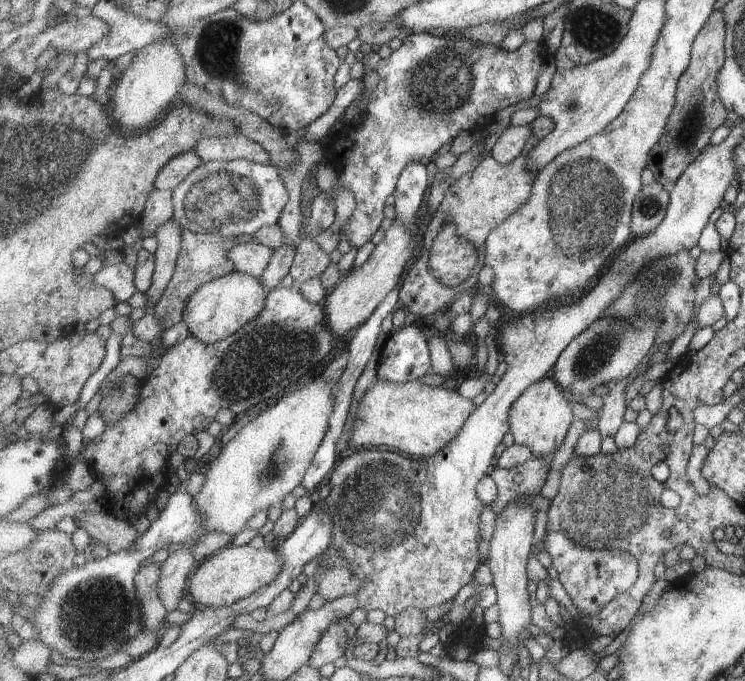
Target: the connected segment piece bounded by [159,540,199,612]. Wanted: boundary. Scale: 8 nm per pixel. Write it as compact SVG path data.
M196 540L184 543L183 548L169 554L161 564L161 580L159 580L159 598L168 612L177 610L181 599L188 598L189 578L197 570L199 564L191 552Z

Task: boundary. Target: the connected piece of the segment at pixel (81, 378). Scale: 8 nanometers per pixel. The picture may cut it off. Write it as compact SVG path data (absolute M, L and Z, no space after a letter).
M87 331L81 334L71 332L55 342L21 341L11 346L11 374L32 377L49 404L58 410L79 400L85 382L99 370L105 354L107 342L99 334Z

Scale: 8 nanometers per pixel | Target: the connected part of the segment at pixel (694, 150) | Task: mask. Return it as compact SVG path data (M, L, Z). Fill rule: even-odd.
M715 10L710 20L707 21L707 24L699 33L699 36L695 39L690 68L679 78L677 101L671 113L670 120L667 121L665 134L663 134L661 142L651 151L651 166L649 168L651 168L655 180L662 183L668 190L673 187L679 180L679 177L699 158L703 149L710 144L715 130L721 125L729 123L727 119L729 112L727 112L727 107L723 104L719 92L717 92L719 88L717 78L726 62L726 28L726 15L723 10Z

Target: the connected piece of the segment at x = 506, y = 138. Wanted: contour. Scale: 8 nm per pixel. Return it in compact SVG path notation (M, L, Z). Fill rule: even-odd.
M511 124L502 131L490 153L497 159L497 162L509 164L519 154L523 154L523 148L529 142L531 134L533 134L531 125L515 126Z

